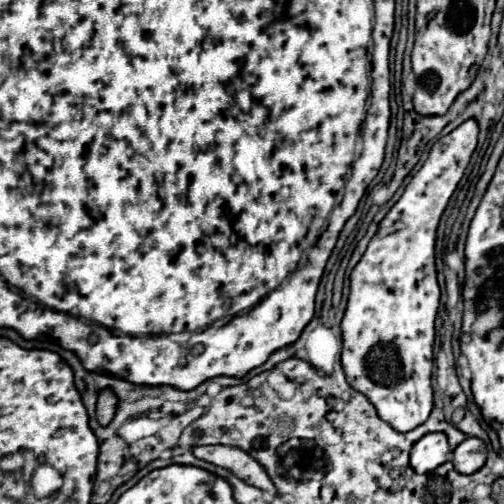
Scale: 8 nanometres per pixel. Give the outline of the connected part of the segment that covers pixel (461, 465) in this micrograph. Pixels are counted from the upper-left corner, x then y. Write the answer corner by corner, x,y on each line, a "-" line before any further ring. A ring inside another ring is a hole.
467,438
453,452
453,466
459,474
473,474
485,464
487,452
485,444
479,438

